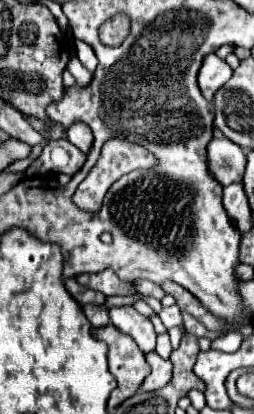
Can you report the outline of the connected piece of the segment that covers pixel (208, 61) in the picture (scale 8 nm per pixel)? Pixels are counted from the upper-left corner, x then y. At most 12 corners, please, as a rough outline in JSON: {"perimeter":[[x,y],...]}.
{"perimeter":[[215,53],[199,69],[199,87],[211,101],[233,75]]}

